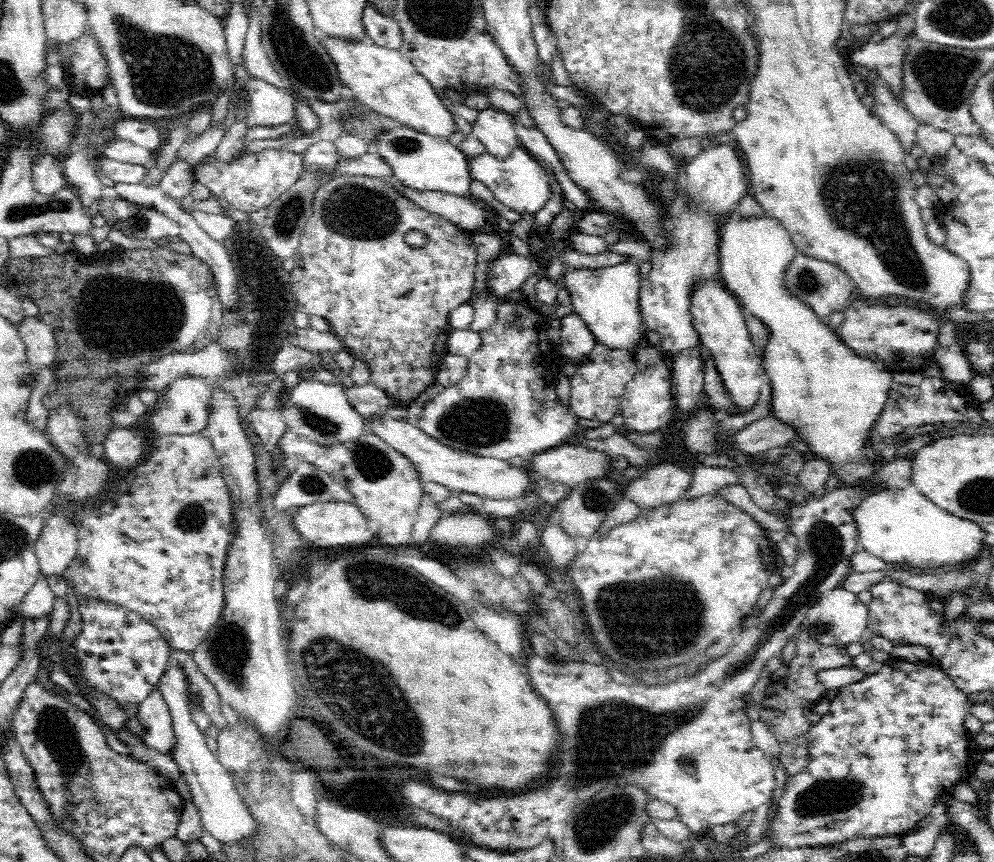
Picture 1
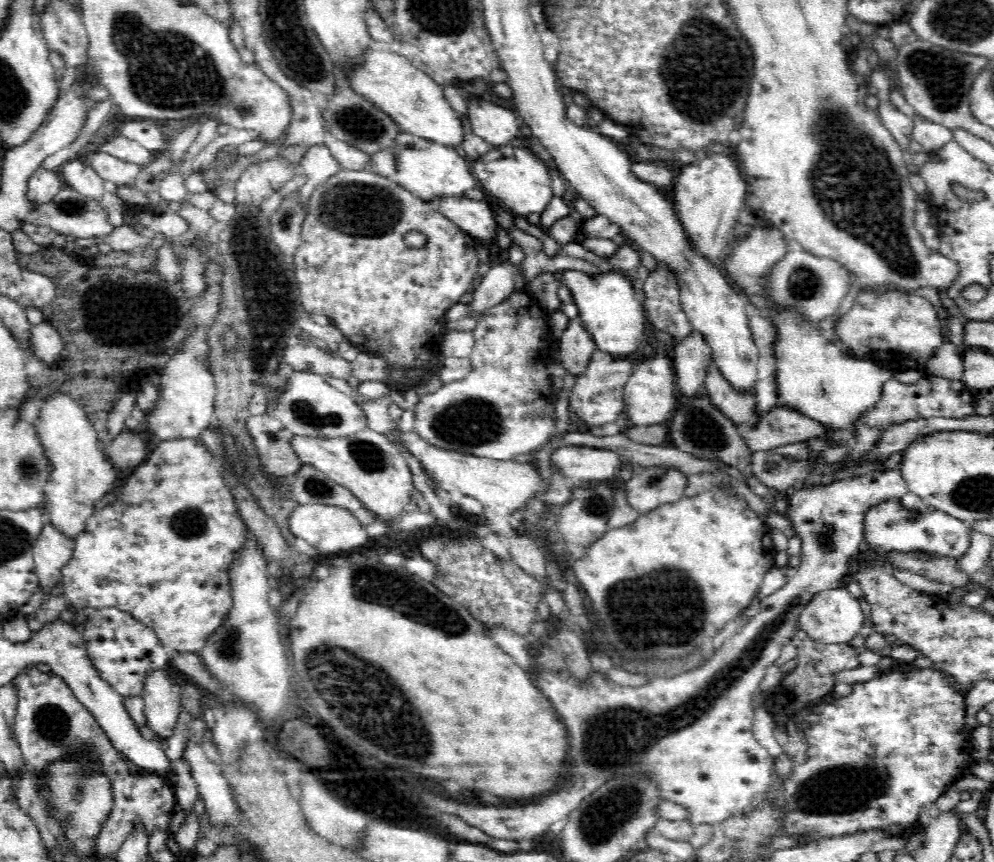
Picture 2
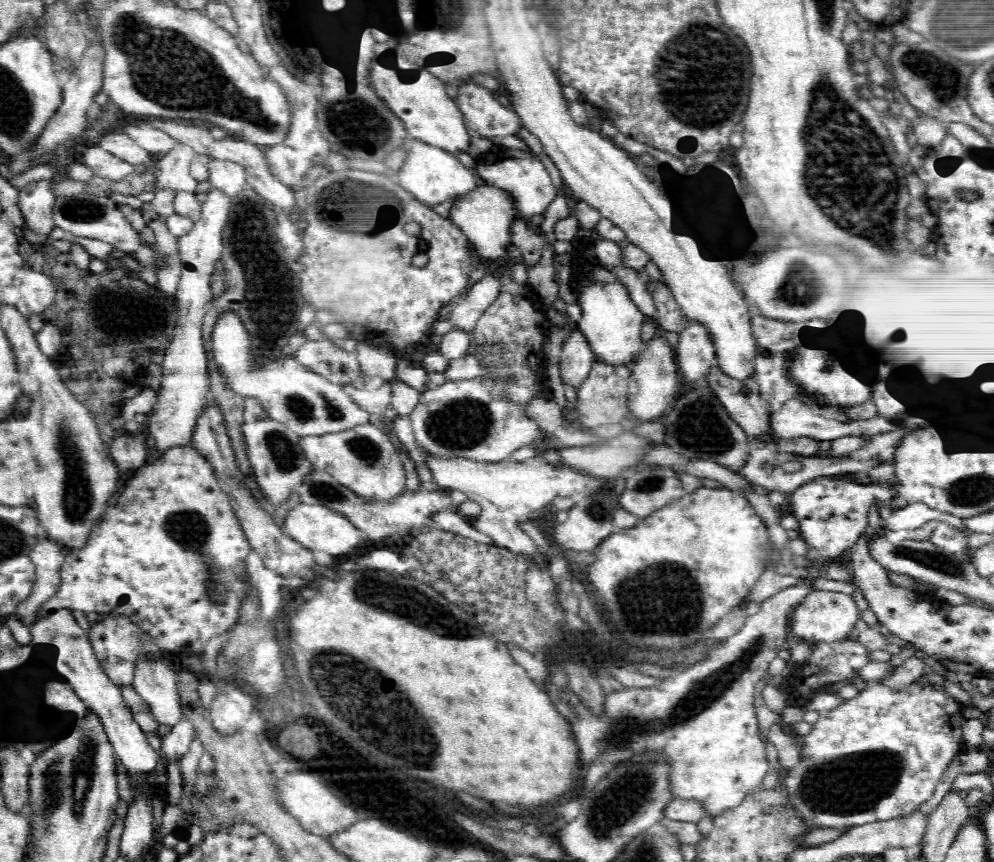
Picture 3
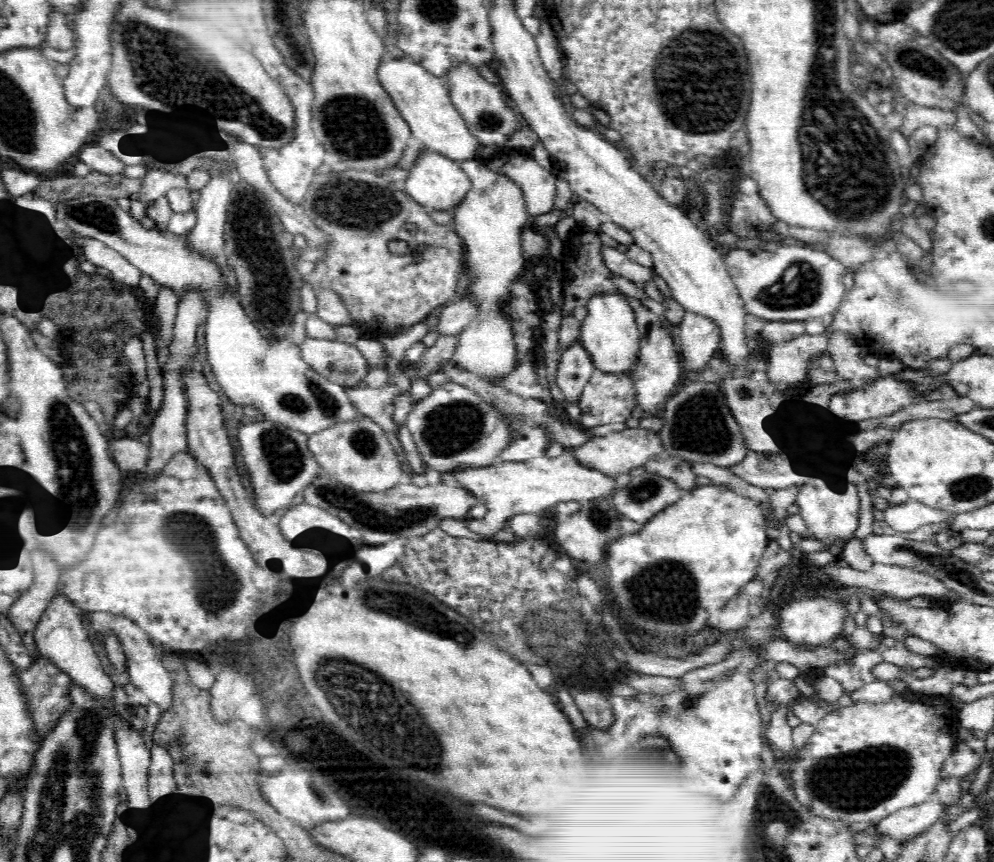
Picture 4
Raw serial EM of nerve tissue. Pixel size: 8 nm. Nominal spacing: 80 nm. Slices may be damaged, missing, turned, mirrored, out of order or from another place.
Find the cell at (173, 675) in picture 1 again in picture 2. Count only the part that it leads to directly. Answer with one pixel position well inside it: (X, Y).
(222, 809)

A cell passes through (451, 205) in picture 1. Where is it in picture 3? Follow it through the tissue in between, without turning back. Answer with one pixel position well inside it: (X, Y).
(486, 219)

